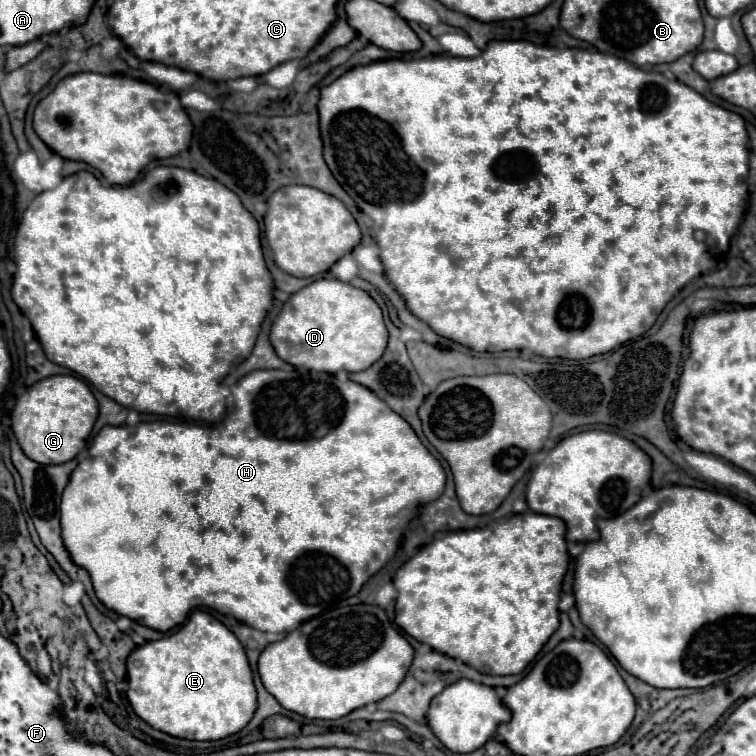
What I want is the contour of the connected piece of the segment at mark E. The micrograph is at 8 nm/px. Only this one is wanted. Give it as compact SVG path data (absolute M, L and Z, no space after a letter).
M194 611L172 635L136 647L128 657L126 697L134 713L154 729L180 739L216 741L242 731L256 713L256 687L248 657L236 635L206 611Z

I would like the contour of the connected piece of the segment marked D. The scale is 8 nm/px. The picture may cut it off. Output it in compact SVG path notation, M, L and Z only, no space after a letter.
M318 279L284 303L272 325L270 343L278 357L294 367L326 373L356 373L382 359L388 345L388 329L382 309L366 291L338 279Z

